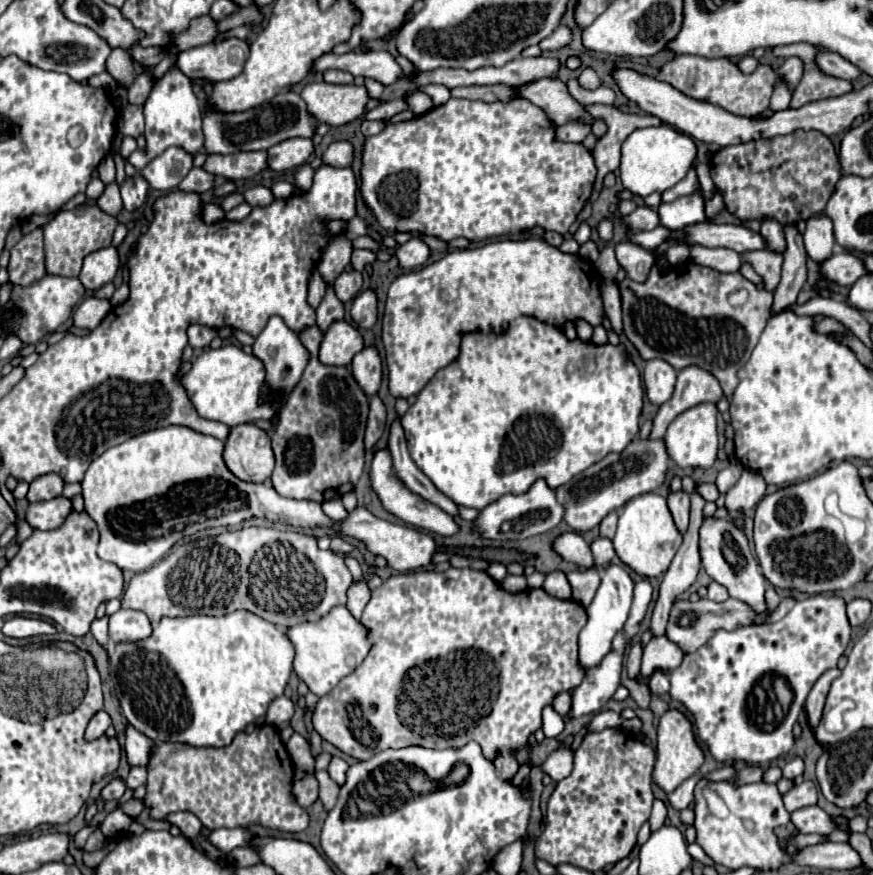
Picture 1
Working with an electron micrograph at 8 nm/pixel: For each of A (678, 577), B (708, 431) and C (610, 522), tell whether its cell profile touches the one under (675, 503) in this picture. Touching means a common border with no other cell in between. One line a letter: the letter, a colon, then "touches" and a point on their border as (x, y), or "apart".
A: touches (688, 514)
B: apart
C: apart

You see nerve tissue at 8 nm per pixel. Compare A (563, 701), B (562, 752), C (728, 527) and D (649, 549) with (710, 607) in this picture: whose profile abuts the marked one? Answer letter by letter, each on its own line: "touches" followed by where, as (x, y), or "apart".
A: apart
B: apart
C: touches (747, 604)
D: apart

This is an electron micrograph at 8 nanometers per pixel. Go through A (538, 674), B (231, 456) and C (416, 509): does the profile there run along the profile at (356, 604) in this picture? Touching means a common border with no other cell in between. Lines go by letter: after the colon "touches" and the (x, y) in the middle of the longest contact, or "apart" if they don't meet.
A: touches (366, 604)
B: apart
C: apart

